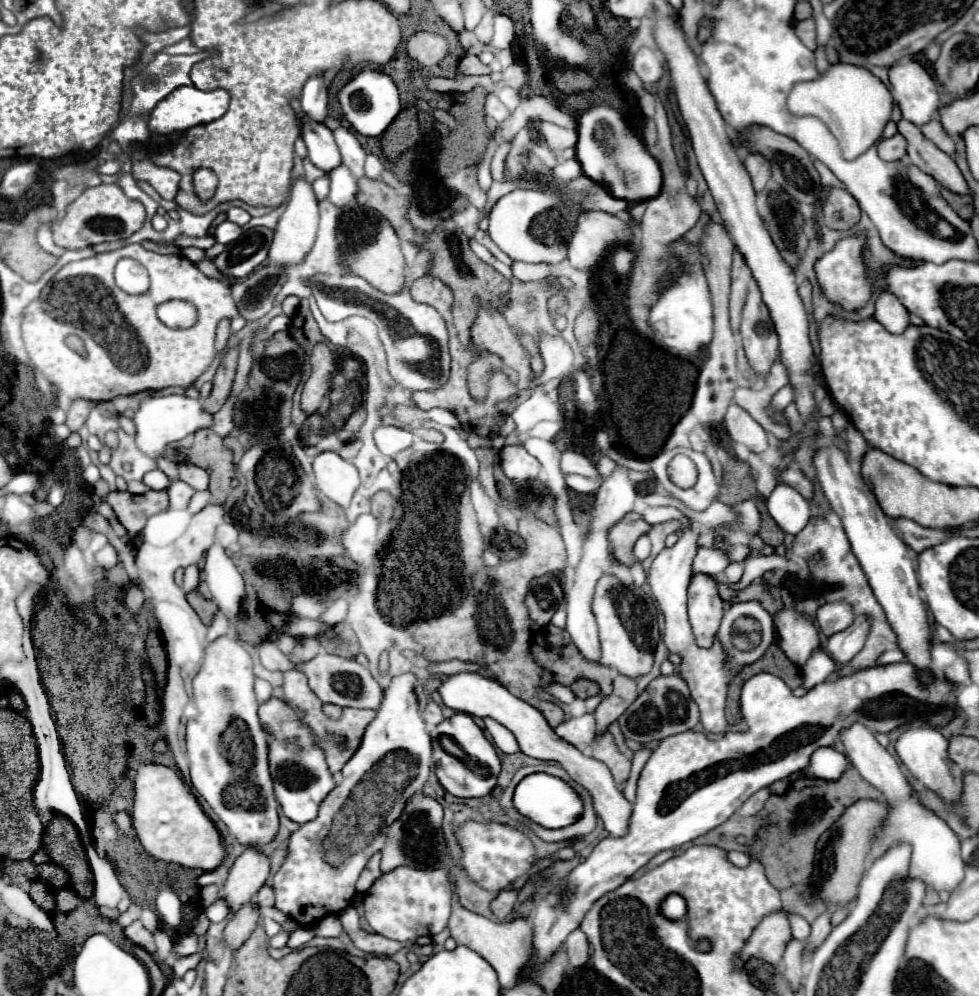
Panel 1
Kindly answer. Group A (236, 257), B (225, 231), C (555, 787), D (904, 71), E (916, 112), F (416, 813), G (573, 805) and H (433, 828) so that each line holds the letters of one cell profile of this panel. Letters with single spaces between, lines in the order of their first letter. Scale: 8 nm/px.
A
B
C G
D E
F H

